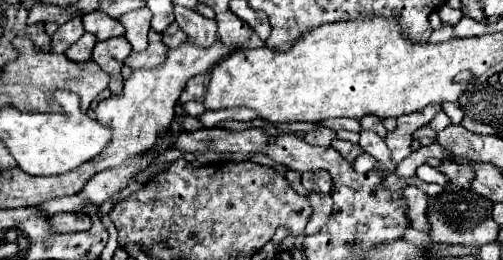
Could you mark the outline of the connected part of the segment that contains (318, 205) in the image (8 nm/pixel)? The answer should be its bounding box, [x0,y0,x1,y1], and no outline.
[306,192,332,234]

